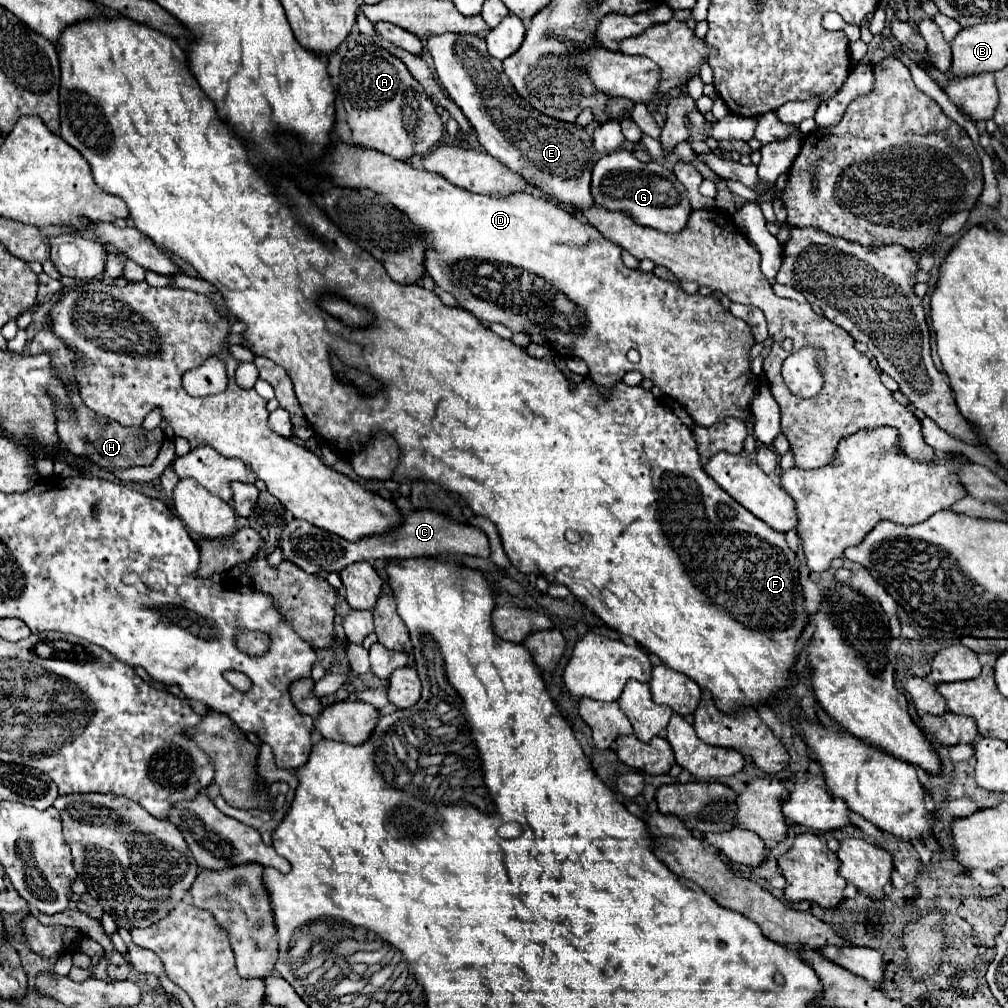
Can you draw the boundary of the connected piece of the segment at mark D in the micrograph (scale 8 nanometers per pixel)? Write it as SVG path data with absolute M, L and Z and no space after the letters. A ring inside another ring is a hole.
M342 142L328 150L324 162L316 166L316 172L332 178L338 186L370 188L408 214L424 230L424 240L430 246L426 250L426 272L438 288L450 292L460 308L484 324L500 322L512 332L542 334L564 358L582 358L588 364L588 376L606 398L626 372L638 370L666 396L678 400L698 426L708 428L728 416L746 422L752 416L750 400L756 388L756 376L750 370L750 348L754 346L750 326L732 316L716 296L686 294L678 284L660 280L652 272L626 268L620 246L606 240L594 226L578 220L562 206L532 192L520 192L508 198L472 194L424 168L412 168L408 162L392 160L376 150L346 146ZM630 348L640 352L638 364L628 362L626 352Z

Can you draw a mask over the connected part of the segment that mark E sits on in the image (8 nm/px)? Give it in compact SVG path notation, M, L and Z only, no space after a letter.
M442 34L442 36L430 36L426 40L426 48L432 54L438 78L442 86L448 90L448 96L454 100L454 104L464 112L468 118L470 126L478 134L480 146L494 158L498 158L502 164L506 164L510 170L526 178L540 196L550 196L566 206L568 210L574 208L588 208L592 206L592 194L590 194L590 176L592 176L592 166L596 162L596 150L592 146L592 138L588 136L586 128L562 122L556 118L550 118L546 114L540 114L534 110L524 98L520 98L510 82L508 86L508 76L504 74L502 62L494 60L488 50L486 42L480 36L468 36L468 34Z

